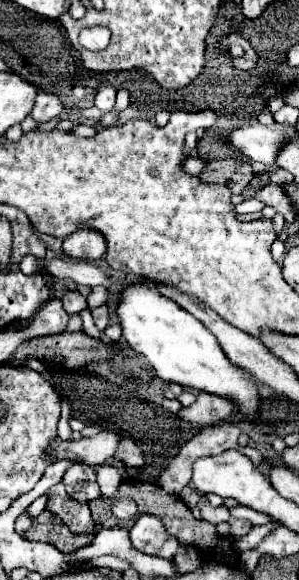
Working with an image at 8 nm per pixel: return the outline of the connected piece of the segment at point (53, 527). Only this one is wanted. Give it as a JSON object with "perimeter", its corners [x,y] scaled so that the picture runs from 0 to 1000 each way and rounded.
{"perimeter":[[[161,879],[114,893],[114,903],[80,921],[80,928],[107,934],[161,934],[221,955],[247,952],[254,945],[294,941],[314,931],[308,921],[241,921],[227,907],[214,907],[214,900]]]}

